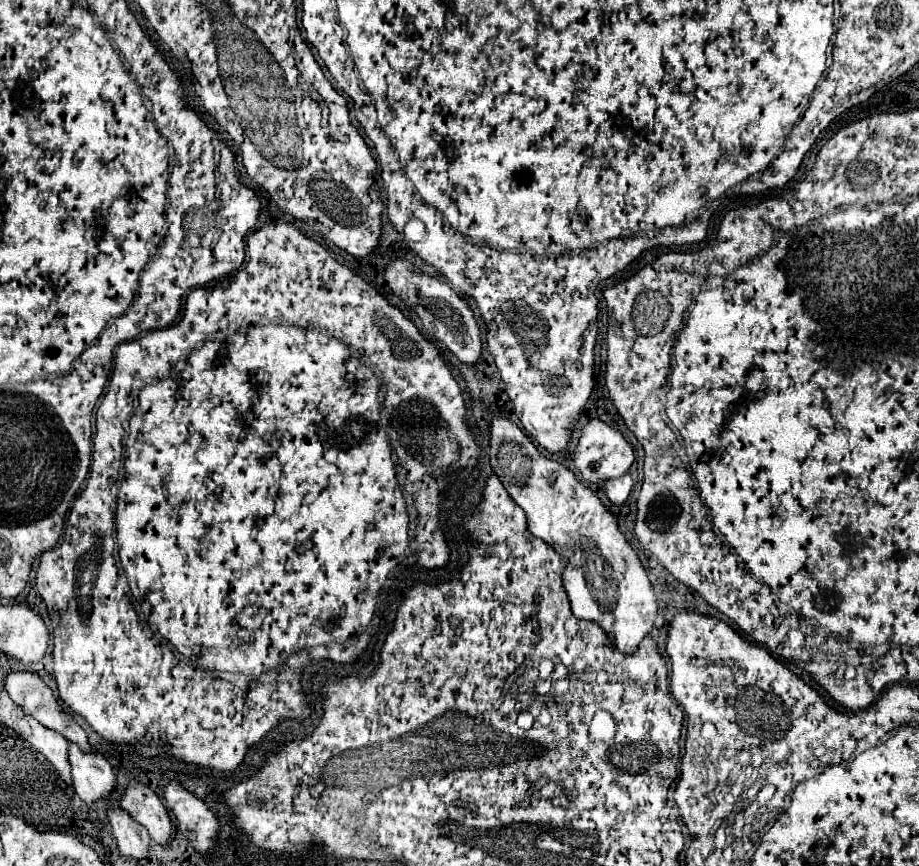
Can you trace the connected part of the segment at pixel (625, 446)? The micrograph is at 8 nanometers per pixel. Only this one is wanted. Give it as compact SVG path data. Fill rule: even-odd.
M591 416L591 418L587 418L587 424L581 428L581 436L577 440L573 460L575 460L575 466L577 466L579 476L581 476L583 482L601 484L609 478L623 476L629 470L629 466L633 464L635 454L633 454L631 444L625 440L625 436L619 430L611 428L601 418Z

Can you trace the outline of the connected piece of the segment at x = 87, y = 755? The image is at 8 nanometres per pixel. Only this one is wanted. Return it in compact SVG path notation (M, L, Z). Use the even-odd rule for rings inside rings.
M69 742L69 762L73 768L73 790L85 802L103 800L109 796L109 792L115 790L117 782L113 768L101 752L85 752L77 744Z

